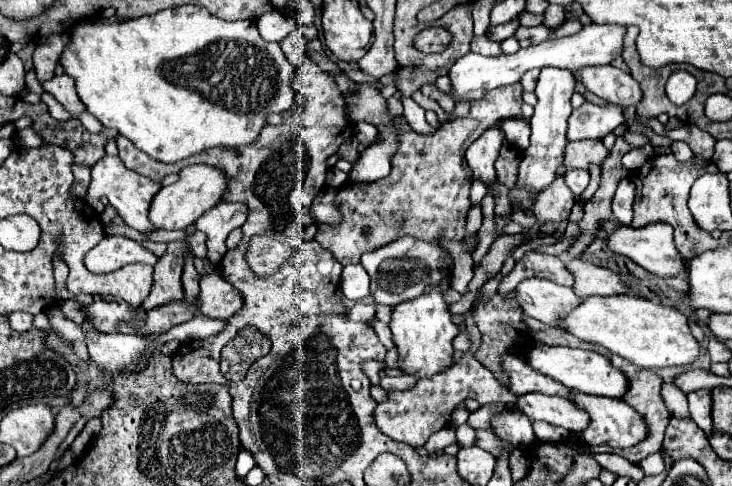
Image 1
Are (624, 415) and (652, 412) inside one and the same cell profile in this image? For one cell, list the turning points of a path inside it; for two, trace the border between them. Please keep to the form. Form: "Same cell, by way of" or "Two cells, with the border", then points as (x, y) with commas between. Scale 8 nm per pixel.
Two cells, with the border (611, 448), (629, 449), (631, 446), (636, 446), (637, 444), (643, 443), (648, 438), (649, 435), (648, 422), (627, 401), (624, 401), (623, 399)

